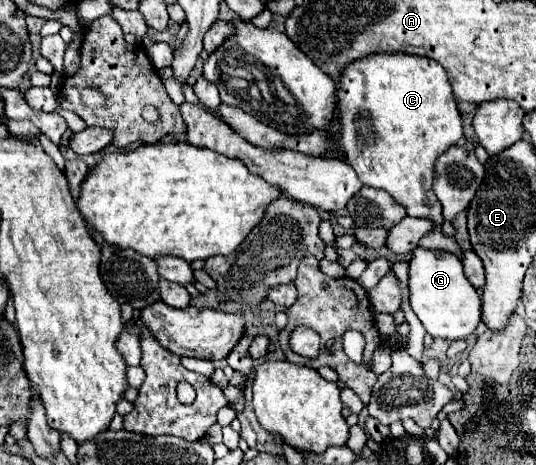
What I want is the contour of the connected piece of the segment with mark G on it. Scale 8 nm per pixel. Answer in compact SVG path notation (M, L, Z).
M415 248L409 266L409 304L425 330L433 338L445 340L463 340L471 336L481 322L481 300L477 290L465 278L461 260L445 250Z

